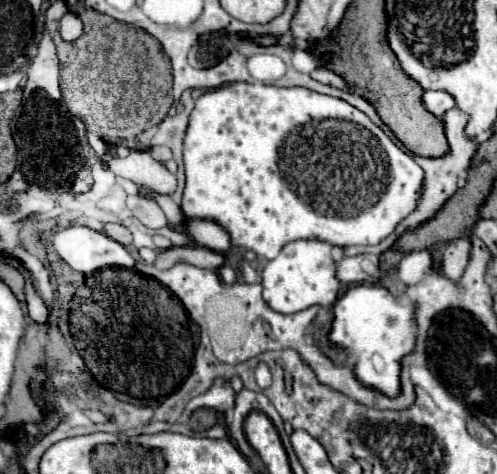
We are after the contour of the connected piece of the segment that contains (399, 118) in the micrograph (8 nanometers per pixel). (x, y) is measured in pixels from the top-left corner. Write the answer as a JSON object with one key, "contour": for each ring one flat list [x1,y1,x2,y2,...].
{"contour":[[379,110,379,118,413,154,443,156,449,148,443,122,427,110]]}

